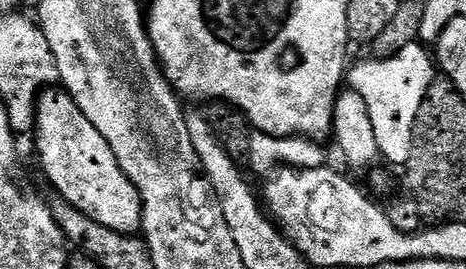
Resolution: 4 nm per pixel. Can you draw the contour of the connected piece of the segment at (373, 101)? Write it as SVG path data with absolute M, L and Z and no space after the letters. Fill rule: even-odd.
M414 44L397 50L392 57L352 64L349 69L350 88L360 93L365 99L365 107L369 107L369 119L373 119L373 135L377 135L382 160L399 167L406 166L409 151L413 151L413 127L417 111L431 93L431 82L437 77L437 65L432 54L428 50L426 53L422 44Z

